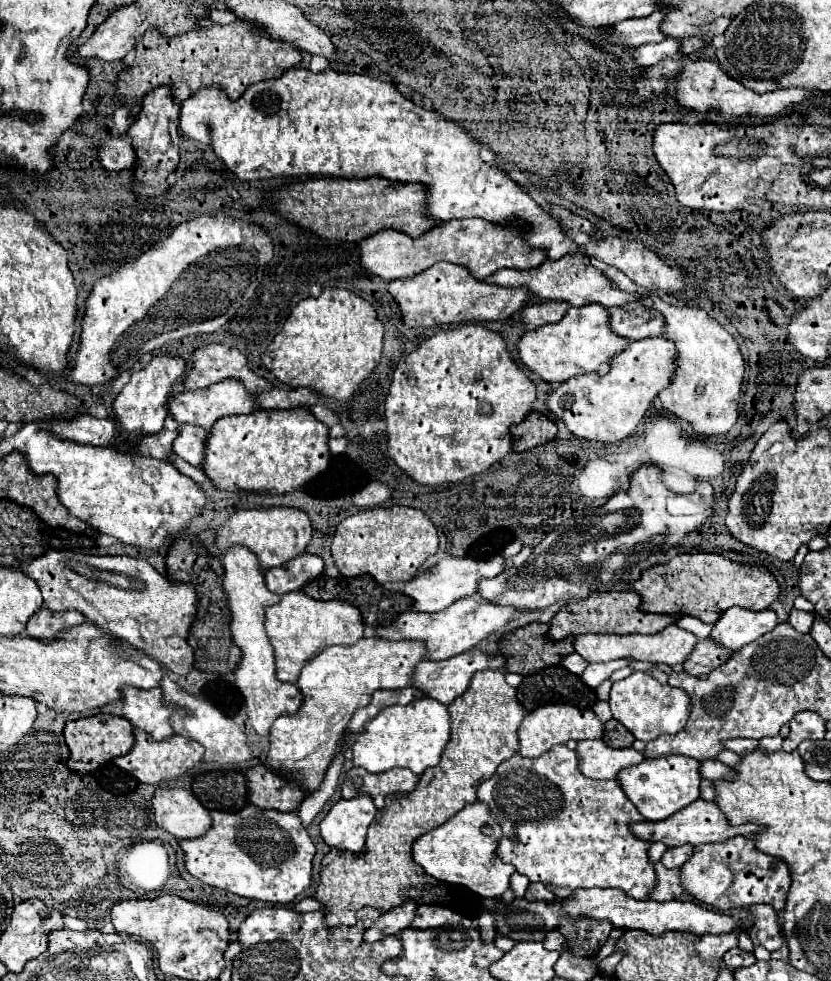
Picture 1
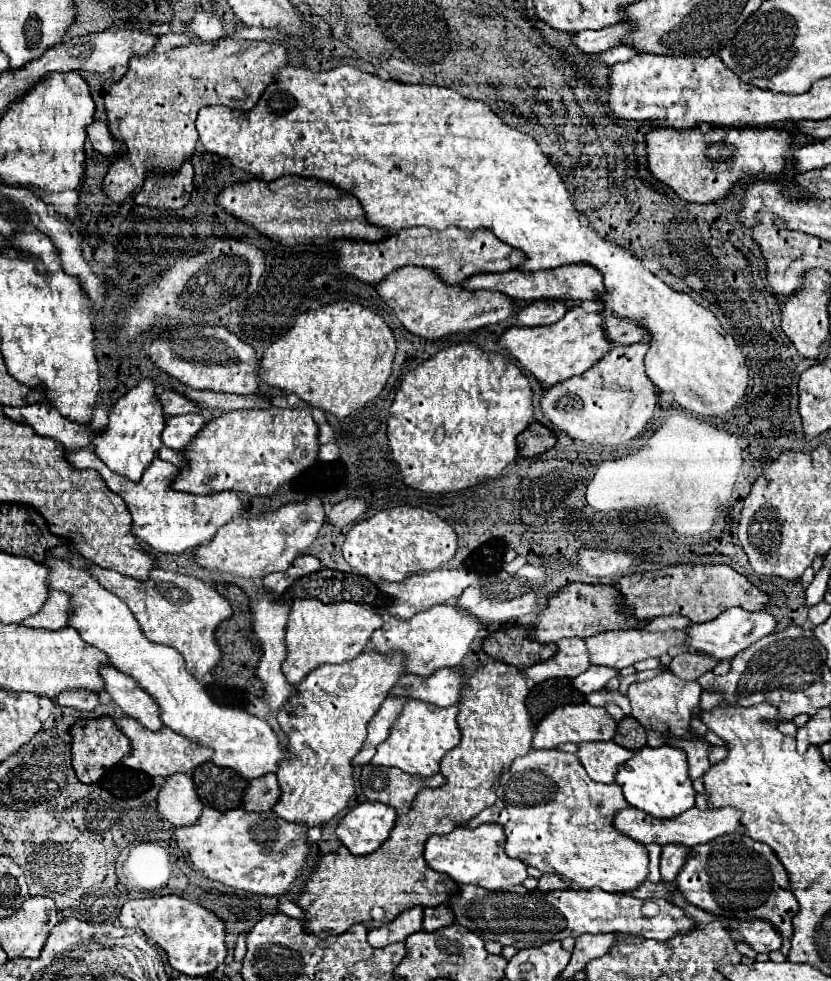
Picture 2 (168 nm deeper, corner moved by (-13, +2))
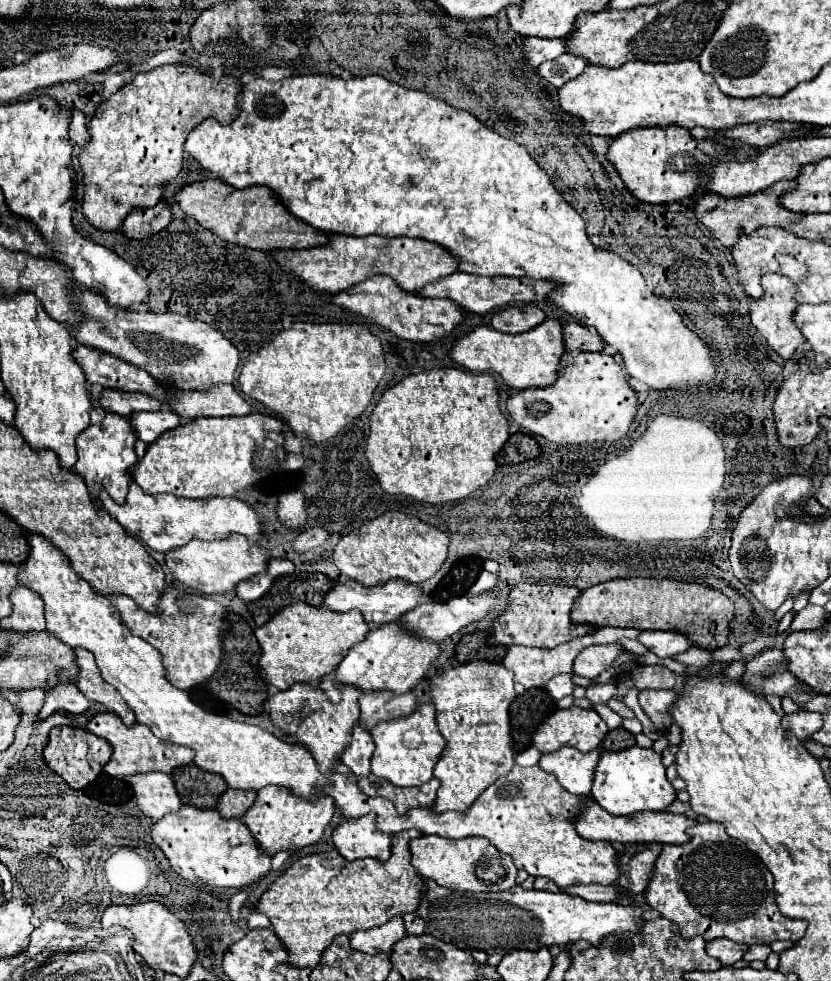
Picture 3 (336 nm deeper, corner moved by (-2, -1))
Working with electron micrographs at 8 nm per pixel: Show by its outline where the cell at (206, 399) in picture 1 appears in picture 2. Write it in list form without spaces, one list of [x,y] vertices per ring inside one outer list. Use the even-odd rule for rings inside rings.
[[[162,390],[158,392],[158,400],[162,404],[162,410],[166,416],[176,416],[176,414],[186,414],[186,412],[200,412],[200,406],[194,406],[190,400],[180,396],[174,390]]]

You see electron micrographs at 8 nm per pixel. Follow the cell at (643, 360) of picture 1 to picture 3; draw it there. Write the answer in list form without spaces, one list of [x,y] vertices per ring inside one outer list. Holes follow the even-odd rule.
[[[585,351],[563,355],[559,379],[551,387],[529,387],[511,395],[507,401],[507,411],[515,423],[561,447],[619,441],[629,433],[637,409],[637,393],[631,389],[625,365],[617,355]]]

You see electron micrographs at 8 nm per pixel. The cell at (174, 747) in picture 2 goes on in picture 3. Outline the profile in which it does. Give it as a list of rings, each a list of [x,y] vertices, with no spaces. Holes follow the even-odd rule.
[[[101,711],[89,721],[89,731],[93,731],[97,737],[103,737],[107,743],[113,747],[111,761],[105,765],[105,773],[111,777],[127,779],[133,777],[135,773],[151,773],[151,771],[163,771],[163,773],[173,773],[177,767],[185,767],[193,761],[193,749],[175,745],[175,743],[165,743],[157,739],[147,725],[131,725],[127,727],[115,713],[111,711]]]

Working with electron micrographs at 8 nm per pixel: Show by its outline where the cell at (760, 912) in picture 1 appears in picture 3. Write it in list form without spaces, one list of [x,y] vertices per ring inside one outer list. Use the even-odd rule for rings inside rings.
[[[719,937],[719,939],[707,943],[707,953],[711,957],[719,959],[723,965],[733,965],[735,961],[739,961],[747,949],[749,949],[749,945],[735,943],[735,941],[725,939],[725,937]]]

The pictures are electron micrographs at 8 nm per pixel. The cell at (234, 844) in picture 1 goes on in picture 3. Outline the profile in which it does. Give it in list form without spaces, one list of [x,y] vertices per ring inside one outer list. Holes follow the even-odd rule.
[[[183,805],[177,813],[171,813],[157,821],[151,827],[151,837],[157,843],[157,847],[165,853],[169,859],[173,871],[177,871],[183,879],[191,883],[203,883],[203,885],[213,885],[213,887],[233,887],[233,889],[243,889],[259,879],[263,879],[271,871],[271,855],[263,853],[259,843],[253,839],[251,831],[241,819],[223,819],[219,811],[213,809],[197,809],[193,805]]]

